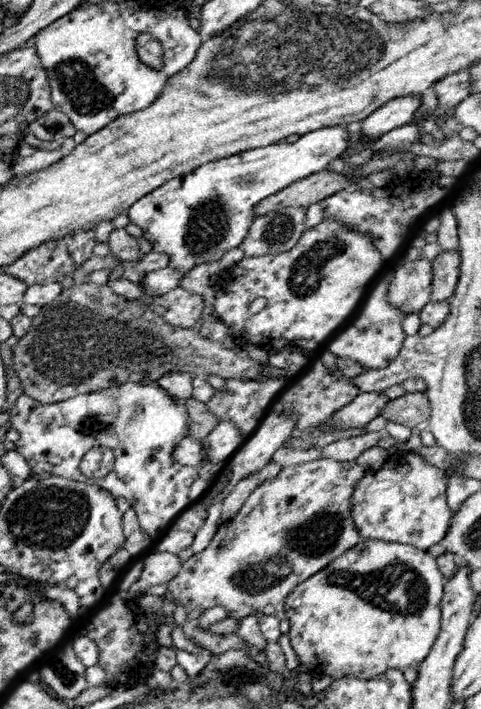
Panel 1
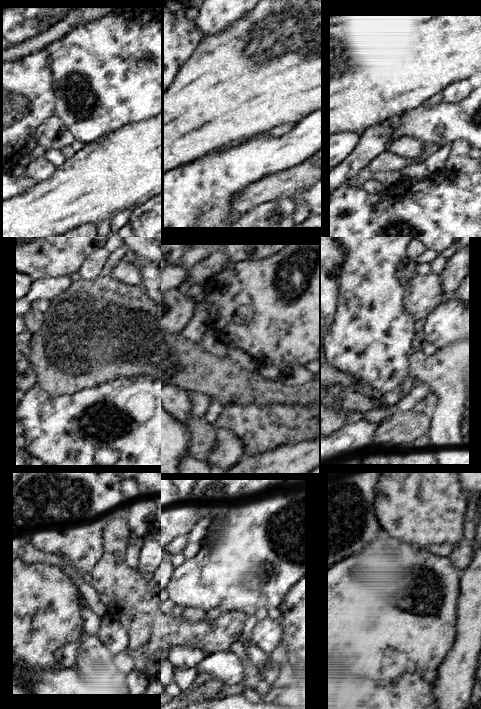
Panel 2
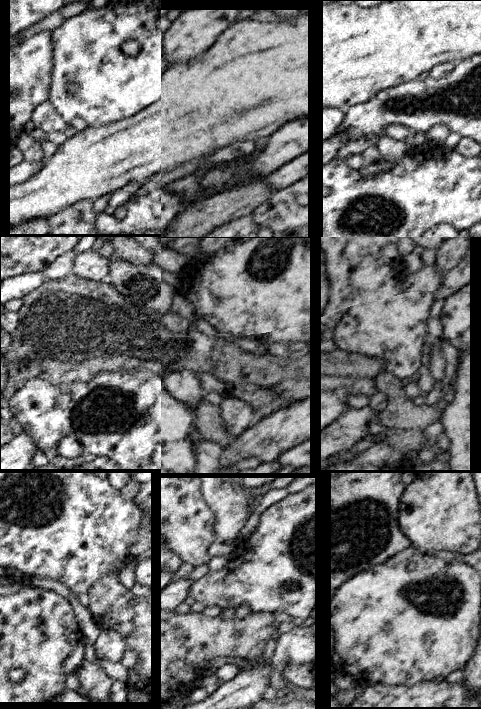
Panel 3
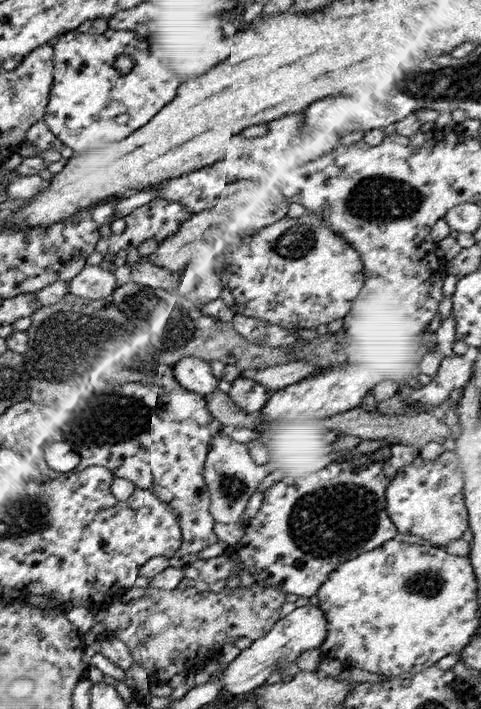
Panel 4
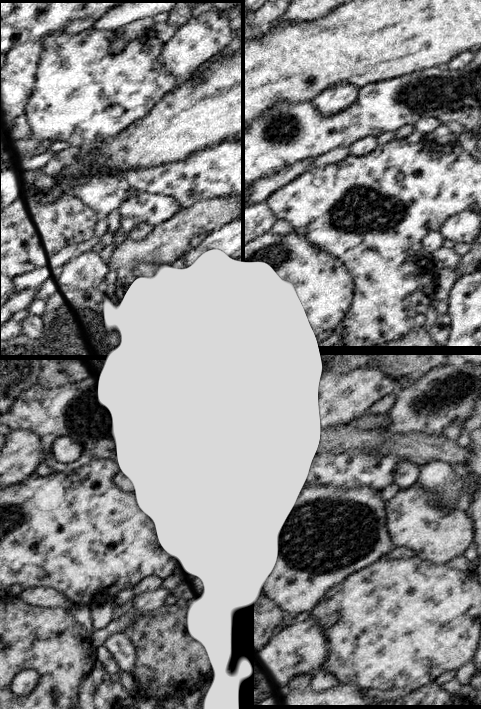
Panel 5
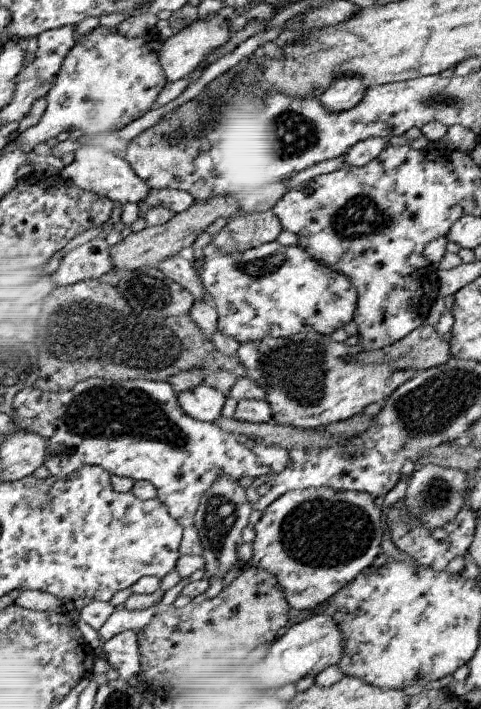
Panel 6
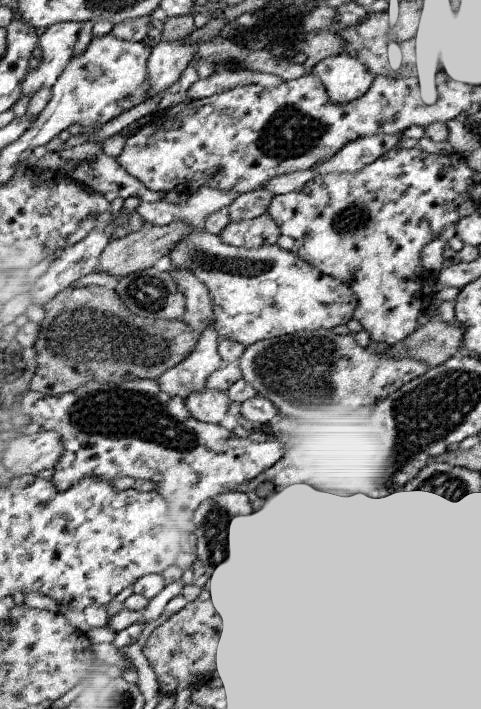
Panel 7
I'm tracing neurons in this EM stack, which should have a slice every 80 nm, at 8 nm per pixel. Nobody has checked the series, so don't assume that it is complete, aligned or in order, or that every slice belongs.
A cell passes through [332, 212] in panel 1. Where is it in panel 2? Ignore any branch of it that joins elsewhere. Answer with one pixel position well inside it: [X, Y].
[394, 236]

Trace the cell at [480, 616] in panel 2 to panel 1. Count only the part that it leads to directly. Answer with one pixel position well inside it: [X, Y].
[431, 696]

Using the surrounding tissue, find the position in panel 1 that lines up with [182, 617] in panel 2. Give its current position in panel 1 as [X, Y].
[189, 610]

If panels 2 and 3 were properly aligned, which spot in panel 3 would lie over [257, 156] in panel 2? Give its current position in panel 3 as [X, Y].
[226, 171]

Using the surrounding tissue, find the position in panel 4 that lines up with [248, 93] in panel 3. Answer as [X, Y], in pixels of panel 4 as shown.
[270, 78]

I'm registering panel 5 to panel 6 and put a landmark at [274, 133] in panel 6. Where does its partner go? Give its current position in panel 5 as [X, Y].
[270, 128]

